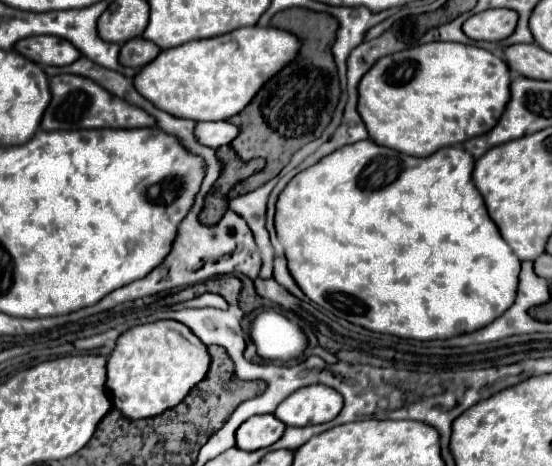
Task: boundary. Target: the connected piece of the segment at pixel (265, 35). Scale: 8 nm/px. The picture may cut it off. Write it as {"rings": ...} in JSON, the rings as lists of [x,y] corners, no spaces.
{"rings":[[[245,26],[217,38],[163,50],[135,76],[135,88],[157,108],[191,120],[227,120],[239,114],[287,60],[295,60],[299,40],[273,26]]]}

